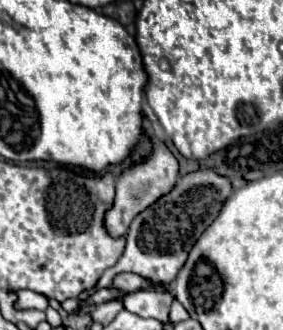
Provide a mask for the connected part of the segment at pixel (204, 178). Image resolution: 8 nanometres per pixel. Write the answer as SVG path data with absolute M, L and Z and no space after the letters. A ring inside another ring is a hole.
M199 169L183 175L167 195L157 199L153 205L149 205L143 213L139 213L133 219L125 235L125 251L117 261L117 265L107 269L99 277L97 285L83 291L79 299L85 301L95 291L109 287L115 273L123 273L123 271L141 275L153 285L169 285L175 279L177 271L187 261L191 247L197 243L203 231L217 219L223 203L231 197L231 193L233 193L233 185L229 177L219 175L213 169Z

